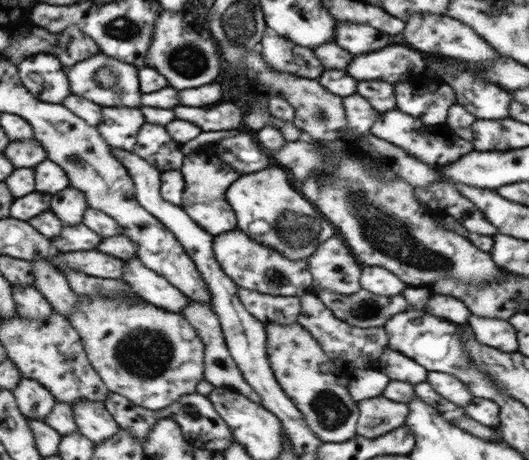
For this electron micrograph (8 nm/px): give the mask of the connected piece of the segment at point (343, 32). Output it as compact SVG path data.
M337 22L337 38L335 38L335 42L343 50L349 50L351 54L357 56L357 54L365 54L365 52L373 52L377 48L389 46L391 38L389 38L389 34L383 34L373 26Z

